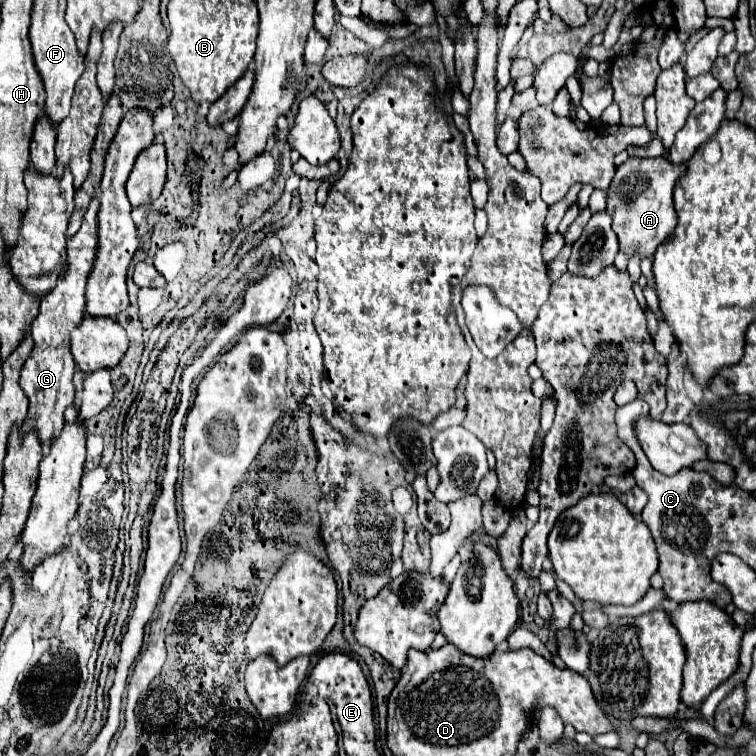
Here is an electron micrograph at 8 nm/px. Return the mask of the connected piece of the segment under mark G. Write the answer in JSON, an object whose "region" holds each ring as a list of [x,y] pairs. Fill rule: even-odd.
{"region":[[[98,198],[90,202],[90,208],[84,216],[82,228],[74,238],[68,240],[68,260],[62,276],[58,276],[58,284],[54,292],[48,292],[40,302],[40,314],[34,318],[32,324],[32,338],[34,338],[34,350],[30,358],[26,360],[22,374],[20,374],[20,386],[24,394],[30,400],[26,424],[22,424],[22,432],[36,432],[38,440],[52,442],[60,430],[64,428],[64,410],[74,404],[74,384],[72,376],[76,372],[76,362],[70,352],[70,332],[80,326],[84,318],[84,290],[86,280],[90,274],[90,268],[94,264],[94,248],[98,244]]]}

